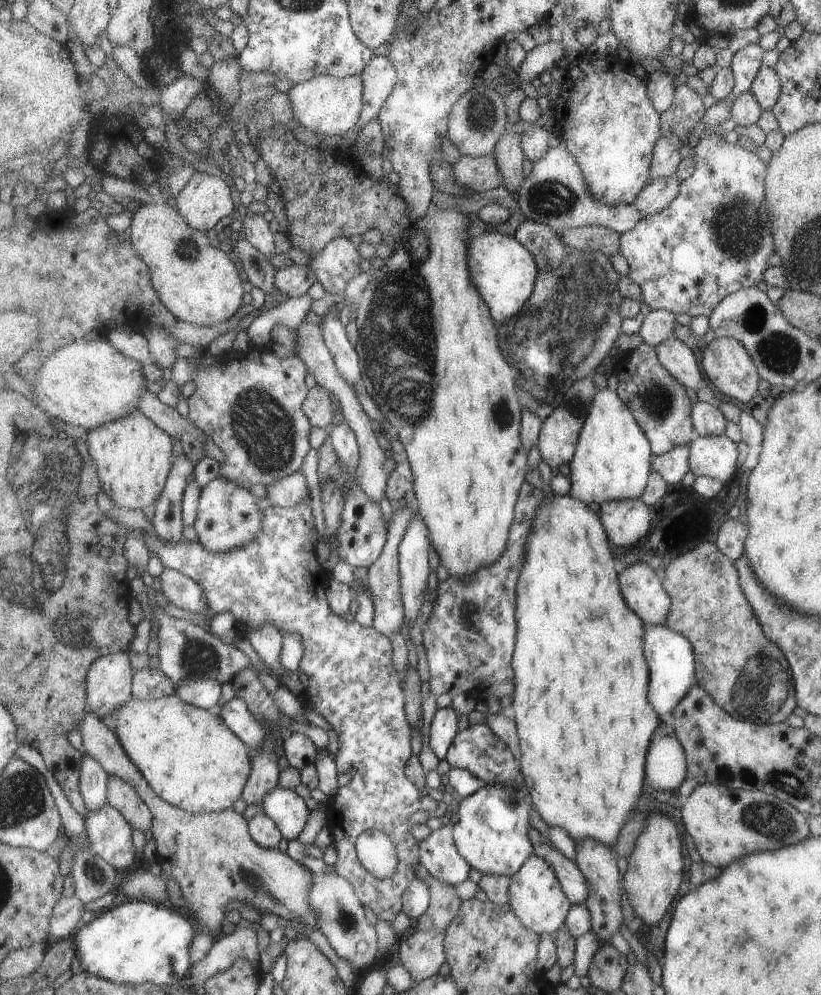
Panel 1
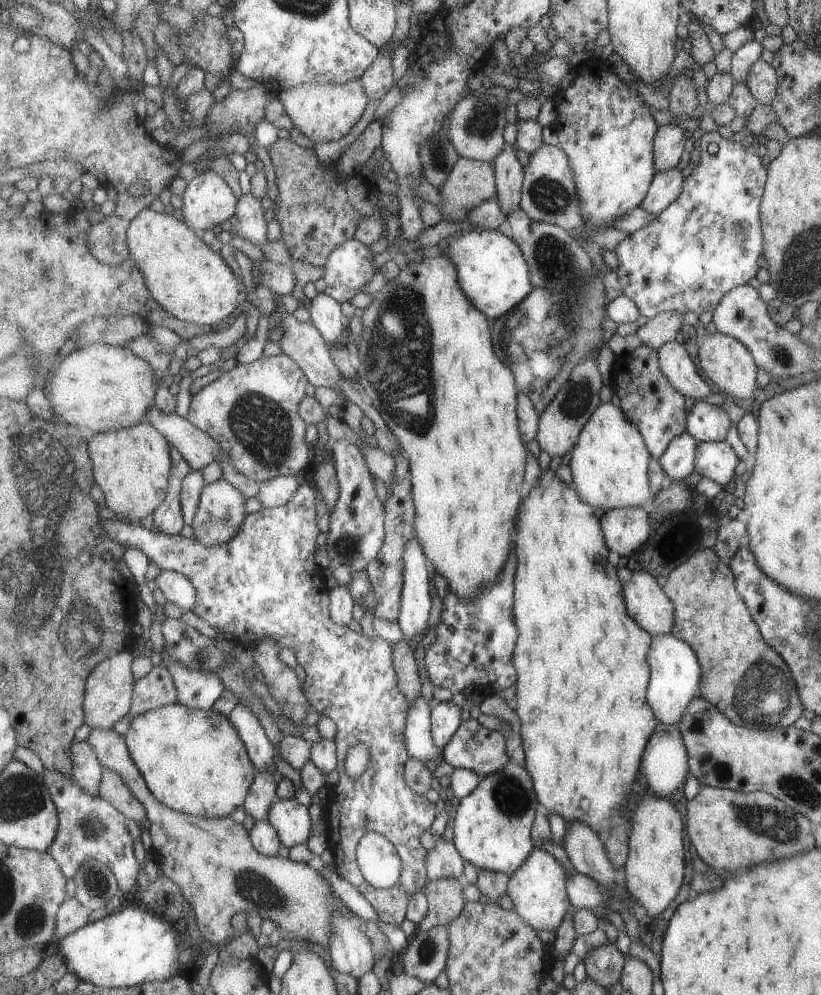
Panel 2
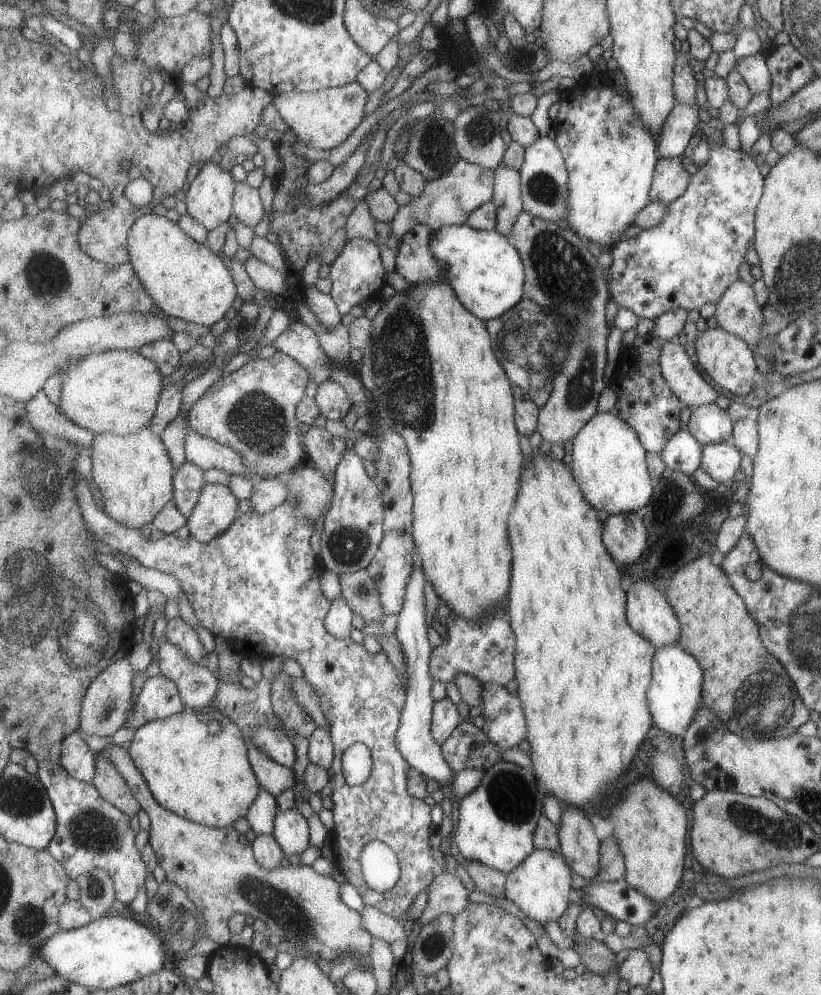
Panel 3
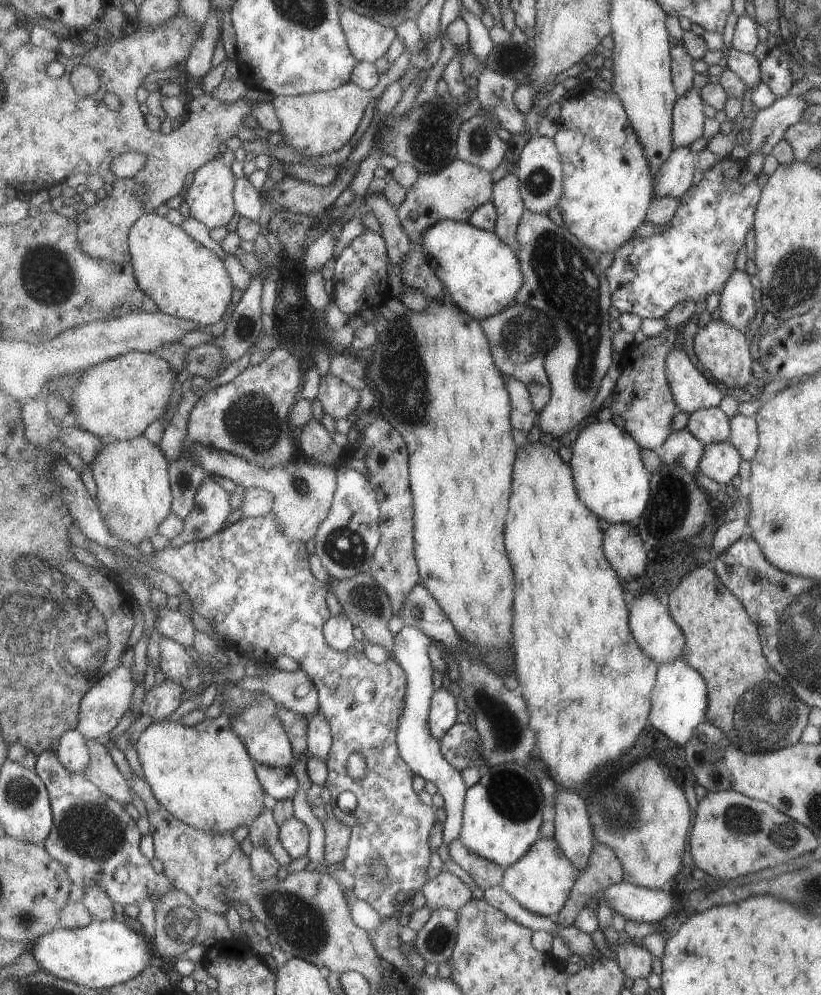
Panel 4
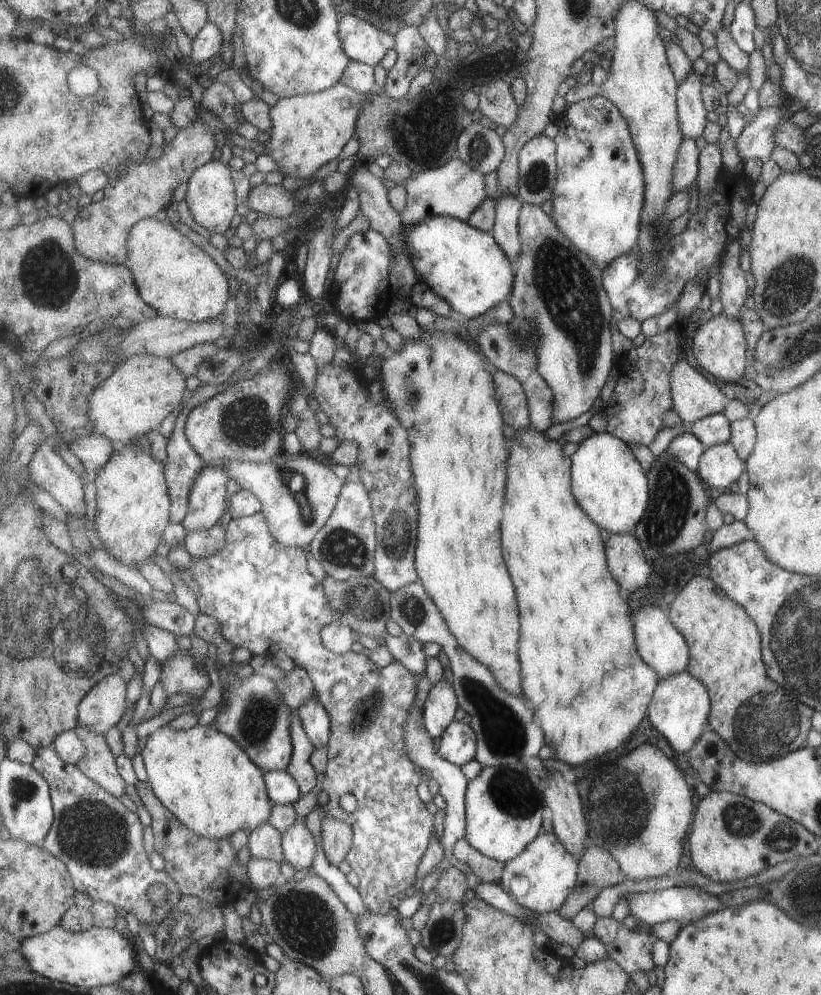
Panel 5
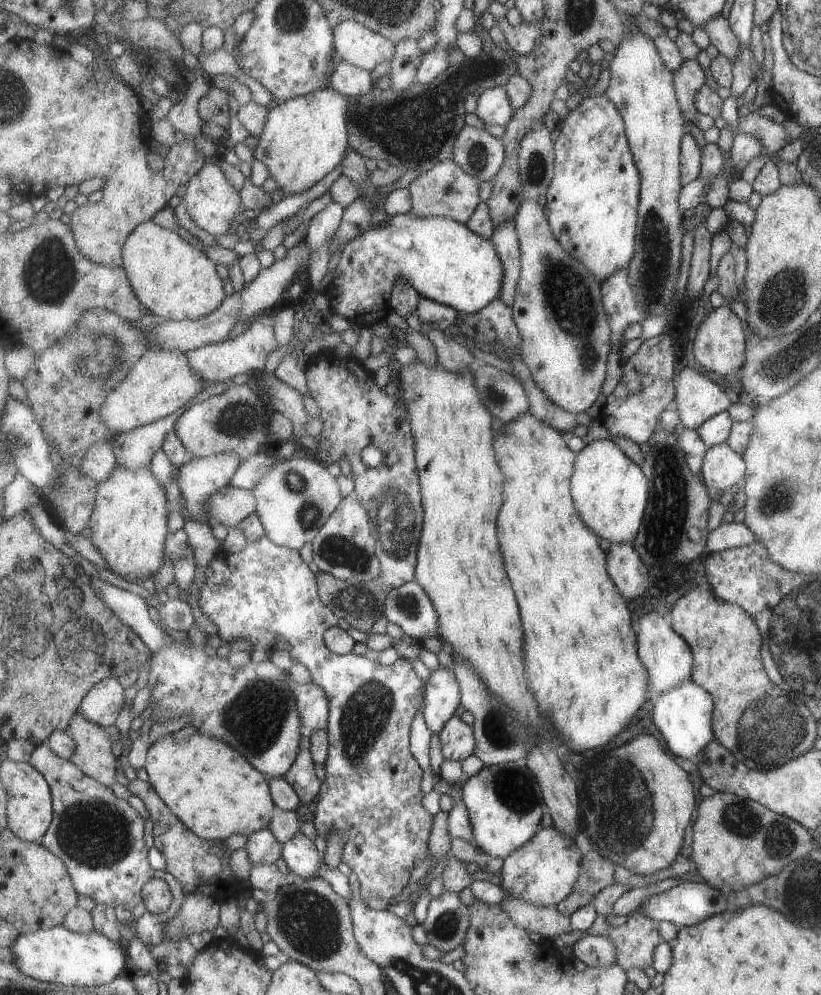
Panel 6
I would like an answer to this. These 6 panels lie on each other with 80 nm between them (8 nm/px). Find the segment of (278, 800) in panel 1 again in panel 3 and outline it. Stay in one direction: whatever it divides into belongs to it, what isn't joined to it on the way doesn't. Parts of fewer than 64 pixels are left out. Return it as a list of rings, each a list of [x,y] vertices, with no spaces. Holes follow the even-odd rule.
[[[296,808],[279,812],[274,837],[285,854],[301,854],[310,847],[310,824]]]

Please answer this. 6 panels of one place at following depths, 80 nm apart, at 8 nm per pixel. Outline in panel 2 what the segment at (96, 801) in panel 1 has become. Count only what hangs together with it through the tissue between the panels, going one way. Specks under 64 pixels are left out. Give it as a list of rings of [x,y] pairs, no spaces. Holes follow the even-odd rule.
[[[74,741],[70,750],[73,772],[71,776],[89,794],[99,797],[101,794],[101,778],[104,766],[101,764],[96,750],[86,741]]]

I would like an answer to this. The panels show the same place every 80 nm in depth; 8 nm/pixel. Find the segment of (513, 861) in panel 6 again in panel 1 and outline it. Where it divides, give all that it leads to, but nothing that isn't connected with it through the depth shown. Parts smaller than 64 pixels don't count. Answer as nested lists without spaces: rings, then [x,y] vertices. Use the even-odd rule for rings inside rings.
[[[532,855],[520,872],[512,878],[510,889],[510,906],[517,916],[530,930],[541,935],[543,933],[558,932],[565,925],[573,904],[565,895],[563,888],[553,868],[541,856]]]

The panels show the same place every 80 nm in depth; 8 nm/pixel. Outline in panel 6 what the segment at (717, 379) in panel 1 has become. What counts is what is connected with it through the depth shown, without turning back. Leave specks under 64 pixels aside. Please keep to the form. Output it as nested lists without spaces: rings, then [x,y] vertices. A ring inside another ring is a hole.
[[[726,304],[716,308],[709,313],[700,324],[694,340],[693,353],[695,359],[707,370],[717,373],[724,378],[735,377],[743,364],[745,354],[745,334],[741,328],[741,317],[739,312],[731,310]]]

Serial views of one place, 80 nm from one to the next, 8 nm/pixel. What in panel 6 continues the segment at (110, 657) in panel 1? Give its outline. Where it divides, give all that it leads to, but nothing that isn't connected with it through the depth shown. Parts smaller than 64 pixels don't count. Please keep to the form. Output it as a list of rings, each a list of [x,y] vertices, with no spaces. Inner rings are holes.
[[[107,677],[89,691],[81,703],[79,712],[102,727],[111,726],[117,722],[125,706],[123,690],[116,677]]]

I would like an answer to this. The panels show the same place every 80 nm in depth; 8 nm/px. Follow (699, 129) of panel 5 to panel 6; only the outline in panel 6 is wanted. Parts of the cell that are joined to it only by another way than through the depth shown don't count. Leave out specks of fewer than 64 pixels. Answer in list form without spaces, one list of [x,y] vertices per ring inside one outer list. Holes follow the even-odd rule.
[[[696,59],[686,60],[683,63],[683,66],[680,66],[675,72],[675,80],[676,80],[676,95],[678,101],[680,102],[680,107],[682,113],[684,114],[687,120],[691,121],[692,124],[693,118],[697,116],[698,107],[696,106],[696,96],[697,93],[702,89],[702,86],[705,84],[705,70],[701,68],[701,64],[697,62]]]

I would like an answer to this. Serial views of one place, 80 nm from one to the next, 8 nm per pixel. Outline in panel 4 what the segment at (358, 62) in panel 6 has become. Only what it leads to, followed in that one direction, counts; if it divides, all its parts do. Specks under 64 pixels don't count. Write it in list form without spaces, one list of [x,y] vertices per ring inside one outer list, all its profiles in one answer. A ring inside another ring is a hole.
[[[346,9],[341,15],[349,46],[359,62],[377,62],[379,58],[385,57],[395,38],[398,38],[397,30],[383,26],[375,19],[360,15],[357,11]]]

